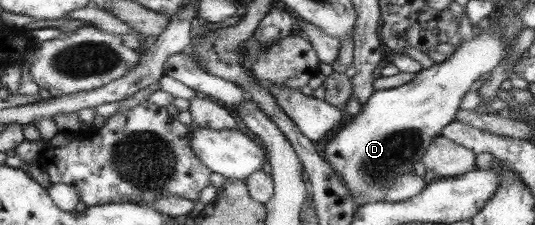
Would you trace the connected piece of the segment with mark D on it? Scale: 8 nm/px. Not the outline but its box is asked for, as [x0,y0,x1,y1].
[324,19,505,202]

